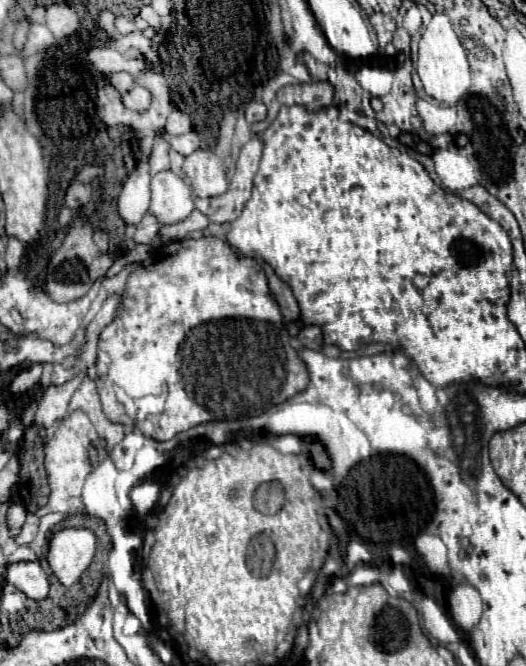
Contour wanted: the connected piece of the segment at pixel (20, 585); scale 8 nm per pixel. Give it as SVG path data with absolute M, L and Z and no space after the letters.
M40 557L37 561L18 561L7 567L5 581L23 591L29 599L45 599L49 593L49 580L41 569Z

